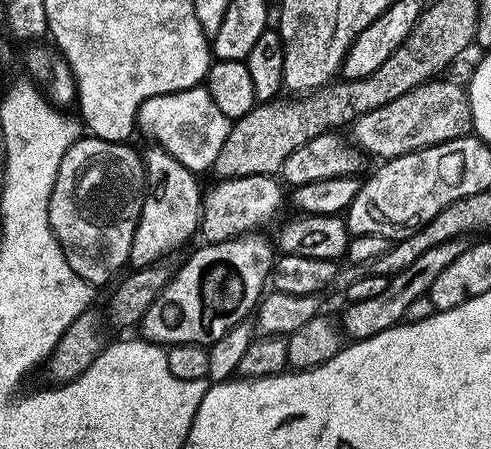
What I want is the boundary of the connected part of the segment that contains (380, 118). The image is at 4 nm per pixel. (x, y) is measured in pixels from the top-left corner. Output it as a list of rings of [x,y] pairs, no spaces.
[[[445,79],[428,81],[409,90],[409,94],[401,94],[401,98],[393,98],[389,106],[381,106],[381,110],[369,110],[369,114],[354,120],[349,125],[350,143],[368,157],[380,156],[378,159],[386,162],[401,154],[417,152],[421,148],[468,135],[472,126],[467,89],[462,83],[454,84]]]

